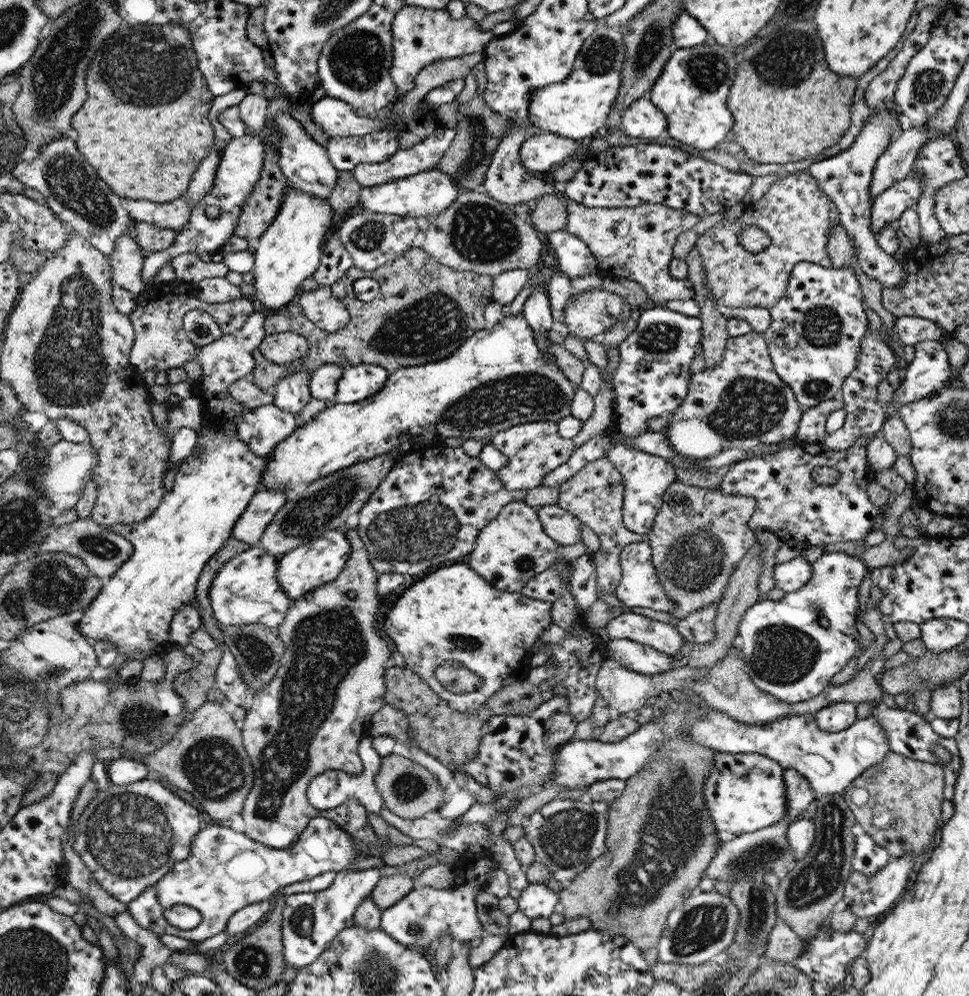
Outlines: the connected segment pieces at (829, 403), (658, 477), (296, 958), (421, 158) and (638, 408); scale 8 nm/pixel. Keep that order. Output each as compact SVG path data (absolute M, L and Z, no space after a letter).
M830 399L803 411L799 427L795 434L798 441L808 443L822 442L825 438L825 424L830 412L842 410L844 400Z
M616 441L605 456L623 476L623 524L631 532L644 534L652 529L656 513L664 504L664 491L676 481L676 470L664 457L628 445L626 441Z
M380 869L340 871L334 882L318 892L288 895L282 912L283 954L286 968L306 968L327 949L340 931L354 925L358 905L371 895L382 878Z
M445 126L434 130L430 136L427 136L412 146L412 148L404 148L404 150L397 150L390 160L381 163L362 163L353 169L356 180L360 182L360 186L369 187L388 182L397 181L407 176L414 176L419 172L424 172L430 169L434 169L436 164L442 160L445 150L451 145L453 138L456 136L456 130L448 129Z
M658 305L635 314L636 329L619 345L620 362L614 372L614 415L607 435L616 440L634 438L648 432L648 422L671 414L688 393L689 370L701 344L701 319L684 316Z

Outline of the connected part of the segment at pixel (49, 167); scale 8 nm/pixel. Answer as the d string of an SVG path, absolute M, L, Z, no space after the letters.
M66 137L44 144L38 148L34 159L21 161L11 172L24 186L36 188L43 194L46 206L70 231L80 234L108 258L116 249L117 239L133 228L134 220L128 210L122 208L120 196L116 196L104 180L100 180L98 186L96 170L76 150L76 144Z

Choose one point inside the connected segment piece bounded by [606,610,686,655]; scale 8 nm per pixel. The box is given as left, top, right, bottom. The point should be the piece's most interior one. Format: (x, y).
(659, 635)

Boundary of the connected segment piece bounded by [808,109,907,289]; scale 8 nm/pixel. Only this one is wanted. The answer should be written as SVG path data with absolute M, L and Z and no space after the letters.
M882 109L878 113L871 113L870 119L862 127L862 133L856 141L846 150L831 158L811 164L808 172L816 178L820 189L834 201L839 210L839 222L848 232L847 236L851 246L855 249L860 269L870 279L877 281L883 288L898 289L907 278L907 271L894 256L884 253L878 245L872 229L870 229L870 216L872 216L872 199L870 199L870 184L874 176L874 166L877 158L898 136L898 111L896 109Z

